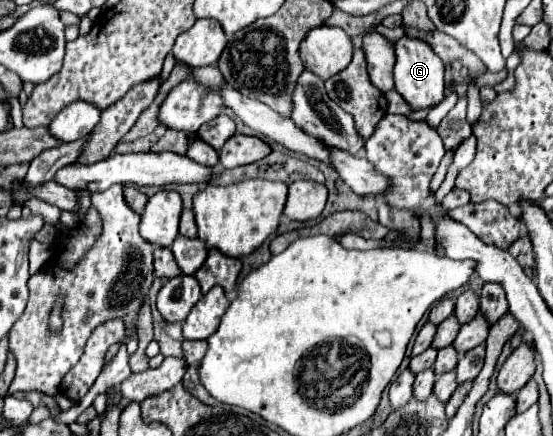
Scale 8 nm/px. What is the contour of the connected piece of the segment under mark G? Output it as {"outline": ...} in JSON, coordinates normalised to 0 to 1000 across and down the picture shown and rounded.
{"outline":[[[727,80],[716,99],[716,149],[712,149],[712,190],[716,190],[716,209],[745,241],[749,255],[778,245],[778,241],[792,241],[803,222],[803,149],[799,135],[785,122],[785,112],[756,89],[756,85],[741,85],[741,80]]]}

